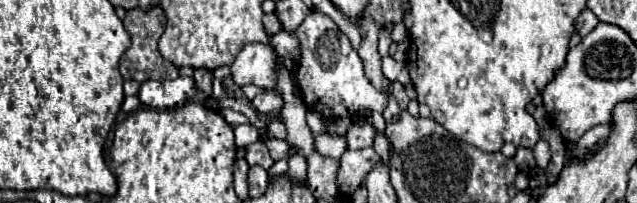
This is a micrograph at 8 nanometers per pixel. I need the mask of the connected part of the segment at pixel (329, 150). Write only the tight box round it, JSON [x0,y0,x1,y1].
[315,133,345,159]

